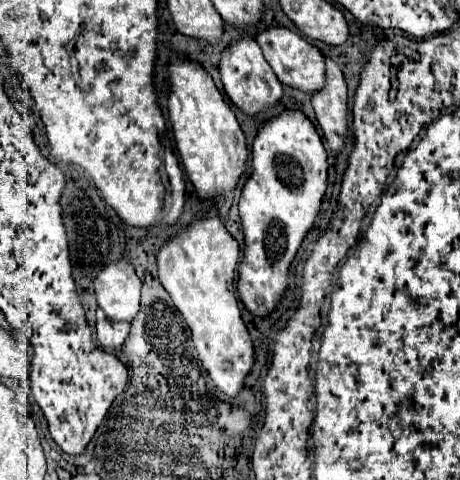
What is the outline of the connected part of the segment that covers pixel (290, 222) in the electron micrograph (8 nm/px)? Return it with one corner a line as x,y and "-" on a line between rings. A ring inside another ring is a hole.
284,111
256,135
252,169
238,205
246,243
238,267
238,293
244,307
262,319
282,303
290,263
320,213
328,187
328,155
308,117
302,111

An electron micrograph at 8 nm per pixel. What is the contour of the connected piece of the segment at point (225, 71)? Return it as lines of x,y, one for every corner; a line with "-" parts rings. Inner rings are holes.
242,37
242,39
234,41
222,53
220,77
222,77
224,91
230,97
230,101
246,115
256,115
256,113
262,113
262,111
274,107
280,101
282,93
284,93
280,81
276,81
276,75
272,75
270,65
262,57
262,49
250,37

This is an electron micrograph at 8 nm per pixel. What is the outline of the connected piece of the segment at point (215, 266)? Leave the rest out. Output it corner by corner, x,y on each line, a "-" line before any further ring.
214,209
206,217
196,219
158,251
158,277
162,287
170,293
174,307
188,323
198,359
216,387
228,397
236,397
242,391
254,365
254,345
240,317
234,291
238,257
240,247
224,229

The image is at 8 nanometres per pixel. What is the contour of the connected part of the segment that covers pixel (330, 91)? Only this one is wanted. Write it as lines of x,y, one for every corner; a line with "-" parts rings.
326,59
326,89
312,95
316,119
332,151
340,151
348,137
348,97
340,67

